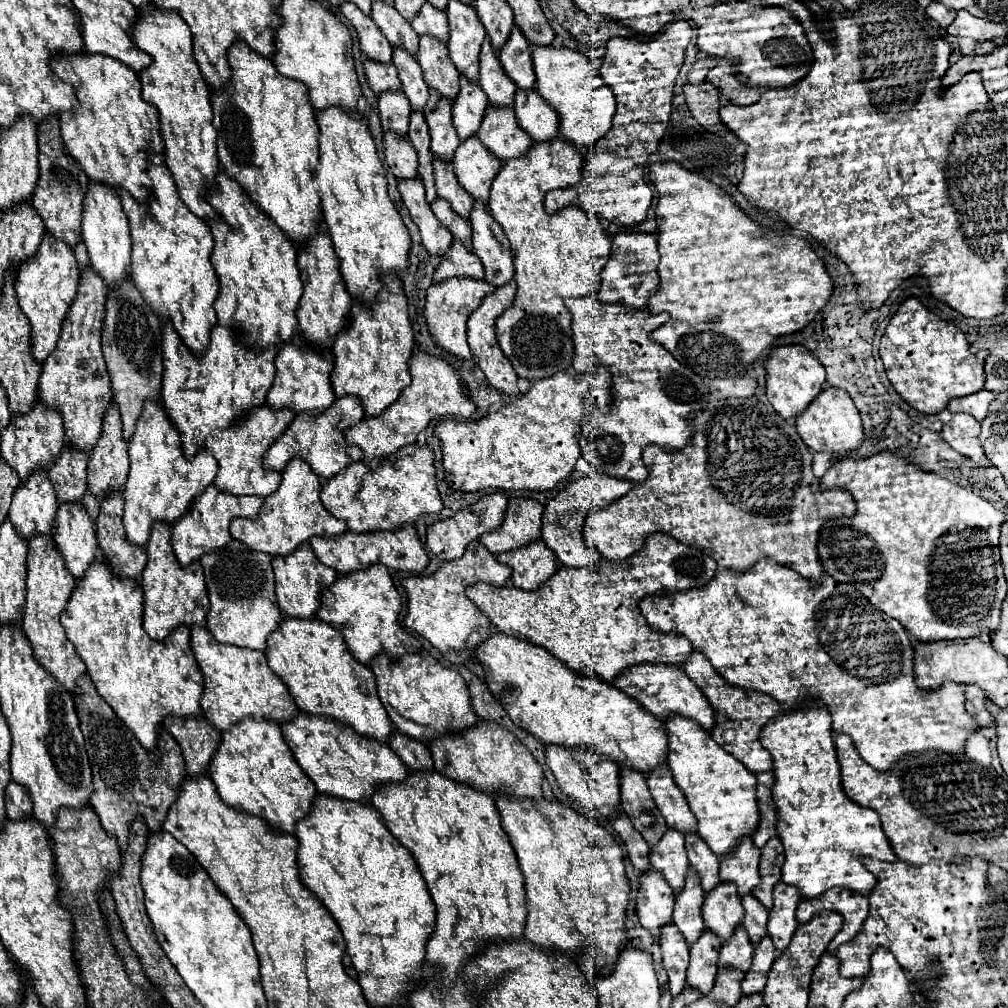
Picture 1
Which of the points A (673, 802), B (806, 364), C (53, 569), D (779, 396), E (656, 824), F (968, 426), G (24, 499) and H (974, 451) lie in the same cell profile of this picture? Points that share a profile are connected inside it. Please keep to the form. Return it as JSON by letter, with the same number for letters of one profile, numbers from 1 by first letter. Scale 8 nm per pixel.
{"A":1,"B":2,"C":3,"D":2,"E":4,"F":5,"G":6,"H":5}

